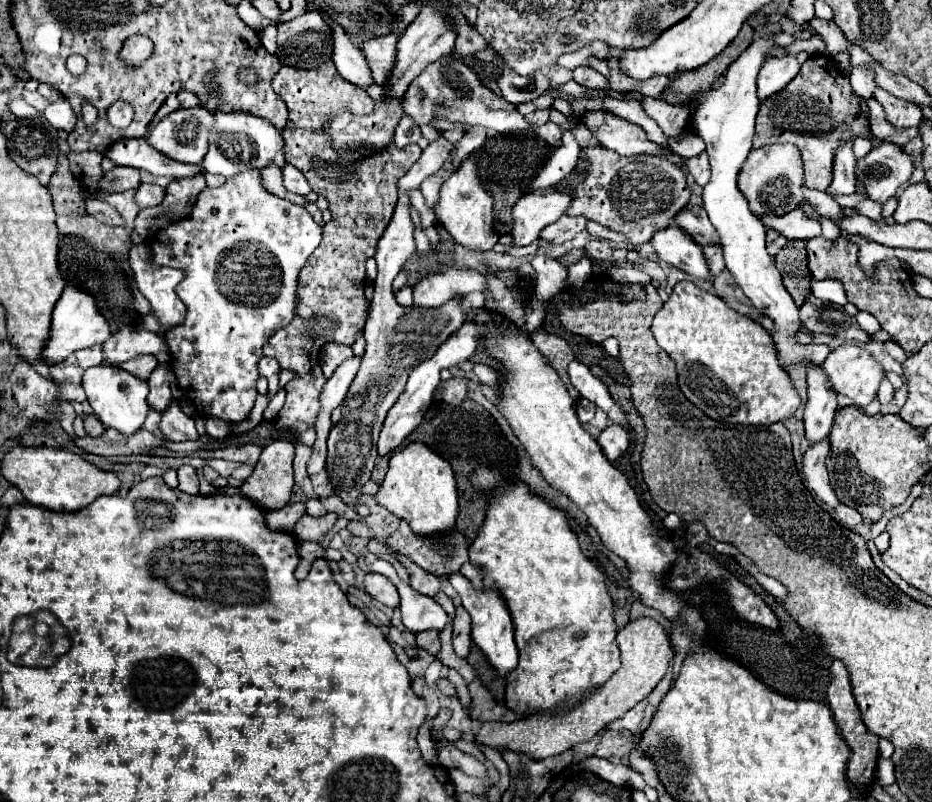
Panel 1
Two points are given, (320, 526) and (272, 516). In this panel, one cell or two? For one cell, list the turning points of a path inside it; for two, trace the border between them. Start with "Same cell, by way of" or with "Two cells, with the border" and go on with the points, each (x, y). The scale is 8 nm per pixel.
Two cells, with the border (292, 534), (294, 528), (296, 527), (296, 524), (304, 517), (304, 514), (307, 514)

